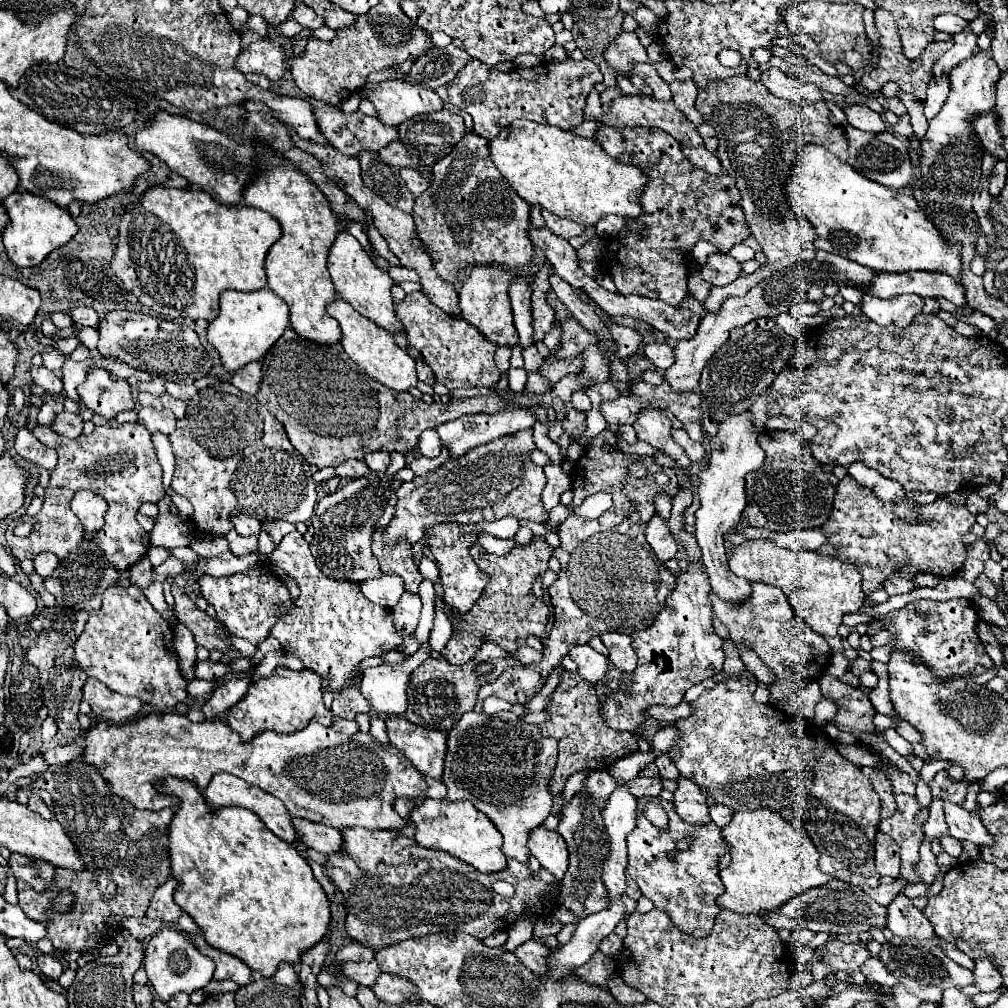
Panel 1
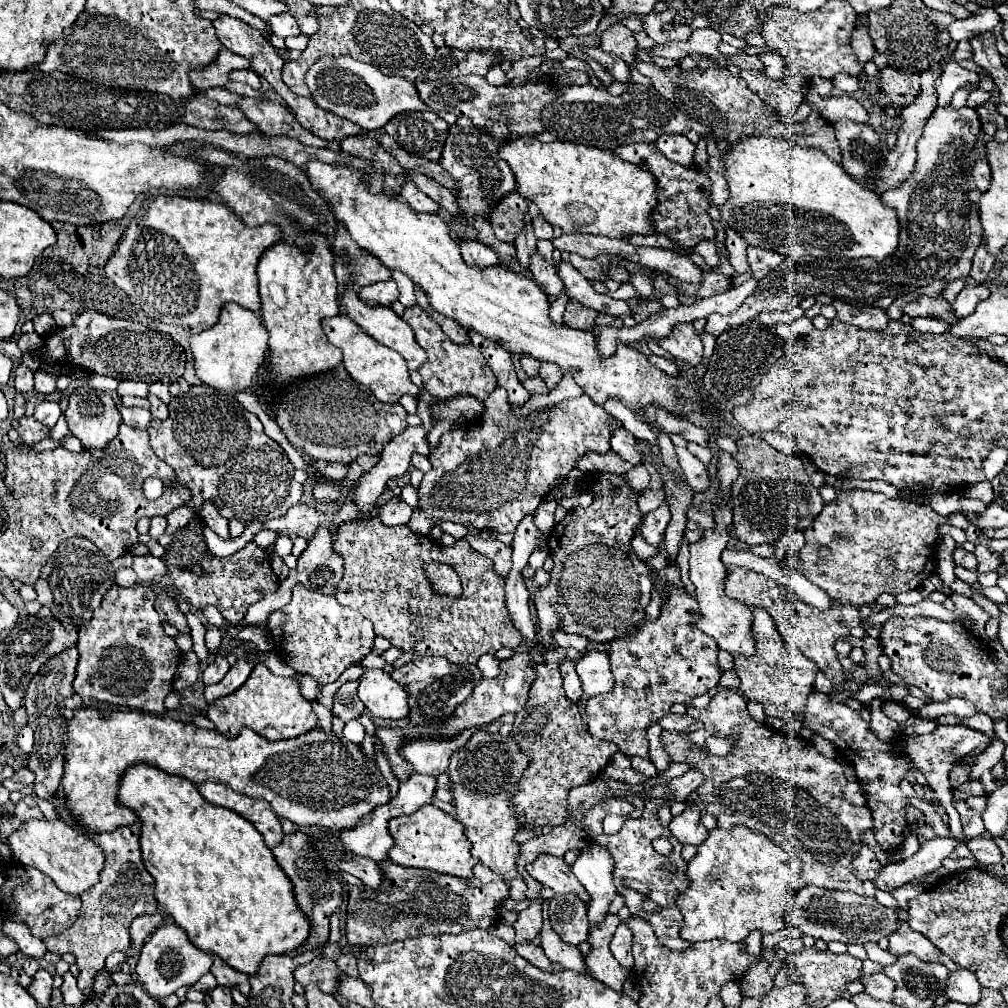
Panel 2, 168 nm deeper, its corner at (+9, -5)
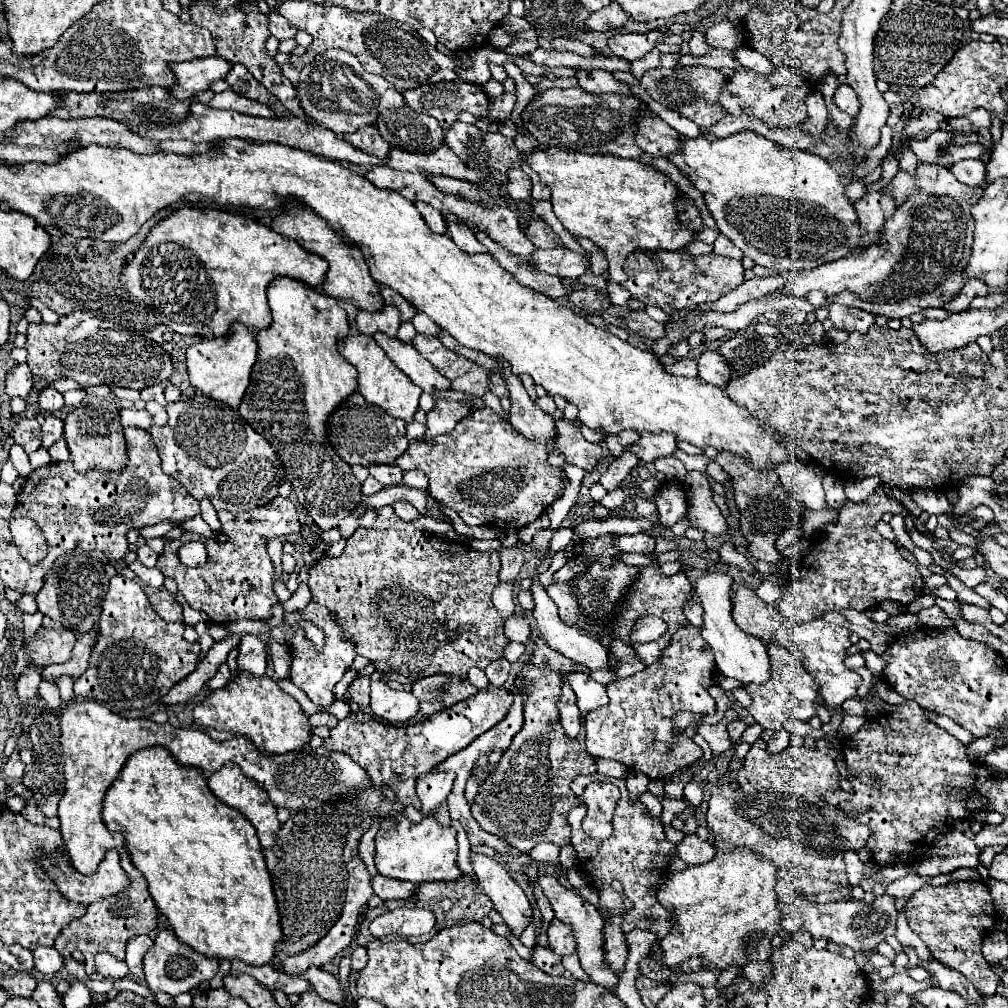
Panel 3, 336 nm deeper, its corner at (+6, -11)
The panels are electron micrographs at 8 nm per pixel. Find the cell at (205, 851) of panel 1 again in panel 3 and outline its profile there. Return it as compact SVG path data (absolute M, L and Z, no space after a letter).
M161 746L143 748L143 750L135 752L133 756L129 756L129 760L123 766L123 770L115 778L115 782L109 786L109 790L105 792L101 818L103 818L105 826L109 828L109 832L121 832L125 836L125 848L127 848L127 852L131 856L133 866L145 876L145 880L149 884L149 894L155 900L157 910L169 920L169 924L175 930L177 938L181 938L185 944L189 944L193 950L197 950L197 952L201 952L205 956L217 956L217 958L227 958L227 960L241 960L241 962L247 962L247 964L253 964L253 966L269 964L269 960L277 952L275 944L277 944L277 940L281 940L281 928L279 928L279 922L277 922L277 900L273 900L271 876L269 876L269 872L265 868L265 858L261 854L261 846L259 846L259 840L255 836L255 828L253 828L253 824L241 812L237 812L231 806L227 806L227 804L217 800L217 796L207 786L207 776L201 770L189 768L189 766L181 766Z

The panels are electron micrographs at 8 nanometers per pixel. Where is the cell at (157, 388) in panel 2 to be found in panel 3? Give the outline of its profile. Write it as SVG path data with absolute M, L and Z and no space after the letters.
M155 384L155 386L147 386L147 388L143 388L143 390L141 390L141 400L145 400L145 402L155 400L155 402L167 406L167 400L165 400L165 396L163 396L163 386L161 386L161 384Z

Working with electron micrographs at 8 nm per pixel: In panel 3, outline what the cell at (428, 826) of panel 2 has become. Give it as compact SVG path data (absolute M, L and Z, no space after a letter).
M403 814L387 816L375 836L375 868L385 878L407 880L407 882L449 882L461 878L455 866L457 858L457 830L441 826L433 816L423 818L419 824L409 822Z

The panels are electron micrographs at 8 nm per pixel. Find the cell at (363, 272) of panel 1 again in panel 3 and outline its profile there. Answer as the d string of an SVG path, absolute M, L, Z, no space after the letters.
M377 334L375 336L377 344L383 348L383 352L389 356L389 360L403 372L407 374L407 378L417 384L423 392L427 394L435 394L439 390L449 390L451 382L439 374L439 370L427 360L423 358L413 344L401 342L397 338L389 338L385 334Z

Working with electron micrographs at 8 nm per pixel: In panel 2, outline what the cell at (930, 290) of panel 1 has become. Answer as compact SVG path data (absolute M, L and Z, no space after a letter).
M978 284L978 286L966 286L966 288L962 288L960 292L958 292L958 296L952 300L952 302L948 302L950 304L950 310L952 310L952 314L956 314L958 318L966 318L968 314L972 314L974 310L976 310L976 306L978 306L978 302L982 302L984 298L988 298L990 294L988 294L988 288L986 286L982 286L982 284Z

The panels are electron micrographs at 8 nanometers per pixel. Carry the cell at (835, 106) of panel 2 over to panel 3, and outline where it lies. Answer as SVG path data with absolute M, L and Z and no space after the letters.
M839 84L837 92L835 92L835 104L847 112L849 116L857 116L859 112L859 104L857 104L857 94L853 92L853 88L849 88L847 84Z

